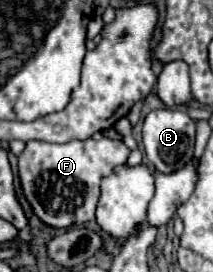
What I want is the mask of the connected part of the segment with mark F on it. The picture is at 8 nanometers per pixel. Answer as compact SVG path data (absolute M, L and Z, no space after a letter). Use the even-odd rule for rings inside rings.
M73 139L67 143L29 141L19 155L19 177L25 197L29 199L37 217L51 227L69 227L73 223L83 225L95 219L95 207L99 201L99 183L103 175L109 175L115 165L125 163L129 149L123 141L113 139Z

